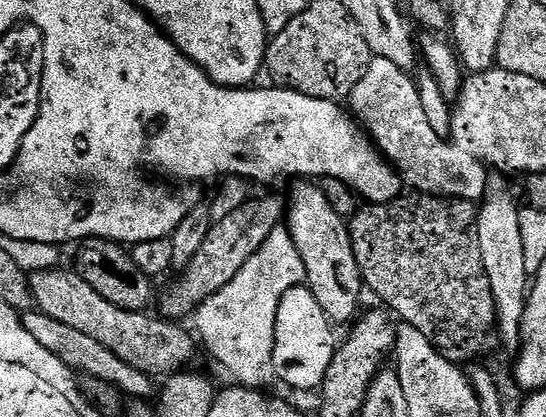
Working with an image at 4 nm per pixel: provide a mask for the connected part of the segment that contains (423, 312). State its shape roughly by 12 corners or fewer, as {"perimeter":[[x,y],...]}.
{"perimeter":[[476,203],[348,221],[364,287],[458,366],[499,344]]}

